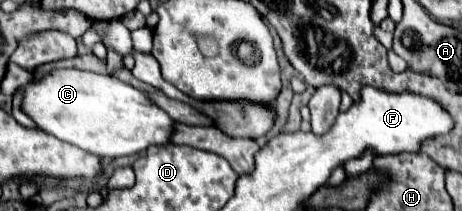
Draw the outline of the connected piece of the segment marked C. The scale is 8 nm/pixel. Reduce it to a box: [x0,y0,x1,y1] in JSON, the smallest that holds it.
[21,69,175,159]

